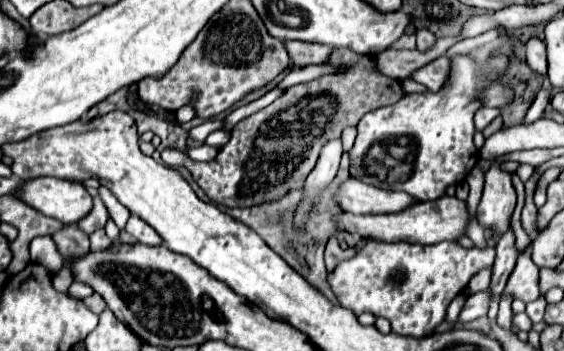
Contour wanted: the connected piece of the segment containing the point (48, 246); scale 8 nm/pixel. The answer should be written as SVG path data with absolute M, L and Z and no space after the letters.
M37 236L29 242L29 254L33 262L45 264L51 268L51 274L57 274L63 268L63 258L57 254L57 246L51 236Z

